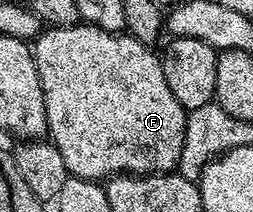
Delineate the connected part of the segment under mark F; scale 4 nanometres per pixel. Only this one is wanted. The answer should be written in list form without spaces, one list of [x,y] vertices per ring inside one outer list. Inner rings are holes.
[[[81,22],[65,28],[45,27],[31,45],[31,50],[32,57],[35,58],[38,66],[38,78],[42,82],[42,94],[46,102],[47,135],[50,137],[51,143],[55,144],[58,154],[62,154],[62,162],[66,162],[66,170],[69,176],[104,182],[121,174],[129,176],[168,174],[177,167],[183,148],[186,109],[180,105],[178,98],[174,98],[174,94],[170,94],[170,86],[166,86],[166,74],[162,74],[160,56],[157,53],[152,53],[153,49],[149,45],[138,42],[134,37],[127,34],[107,32],[93,24]]]

